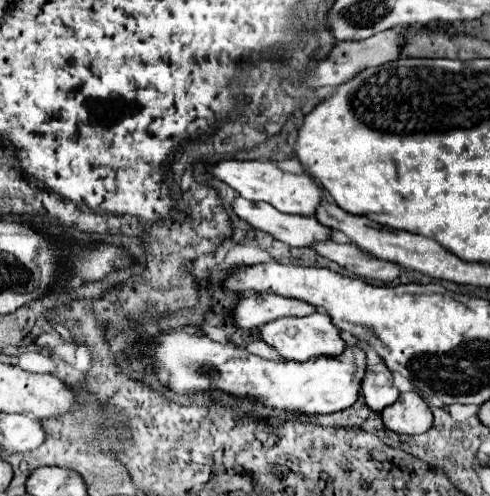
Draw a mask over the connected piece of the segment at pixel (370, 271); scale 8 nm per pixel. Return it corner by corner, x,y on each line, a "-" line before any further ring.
332,239
318,241
310,245
312,251
316,251
320,257
326,257
330,261
336,261
340,267
346,271
364,277
364,279
380,279
380,281
392,281
398,277
400,267
386,263
382,259
376,259
356,245
346,245
346,243
336,243

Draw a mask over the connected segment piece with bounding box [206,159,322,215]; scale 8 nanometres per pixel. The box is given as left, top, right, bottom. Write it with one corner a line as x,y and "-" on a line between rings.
226,159
214,165
206,165
206,173
214,179
220,179
222,183
230,185
234,191
238,191
240,197
248,201
266,201
274,205
282,213
294,213
294,215
314,215
320,197
322,187
318,187
310,175
294,175
280,171
274,163
268,161
238,161
238,159

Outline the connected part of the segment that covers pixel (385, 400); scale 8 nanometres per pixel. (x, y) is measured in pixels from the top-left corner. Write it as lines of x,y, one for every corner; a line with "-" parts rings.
366,371
362,379
362,395
372,411
382,411
384,407
388,407
398,399
398,389
390,373
382,375
374,371

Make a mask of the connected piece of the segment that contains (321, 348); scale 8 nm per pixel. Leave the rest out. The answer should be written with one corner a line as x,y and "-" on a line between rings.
312,313
306,317
280,317
262,325
258,329
258,335
264,343
276,349
286,361
298,361
298,363
304,363
312,357
338,357
346,349
338,329
334,327
332,319
326,313

